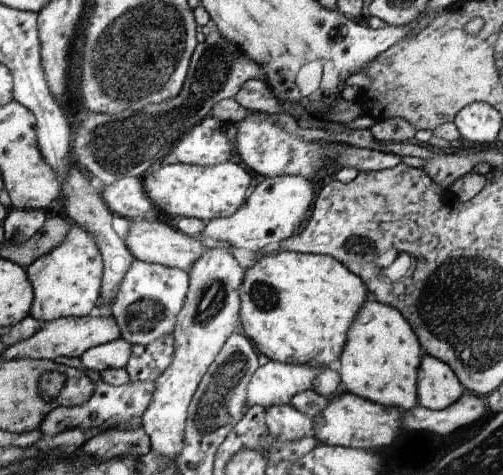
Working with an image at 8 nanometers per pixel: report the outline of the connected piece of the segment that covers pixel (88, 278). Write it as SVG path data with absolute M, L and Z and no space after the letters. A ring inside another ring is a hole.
M74 224L59 248L54 248L29 266L29 279L34 285L34 306L30 316L46 324L60 317L82 318L95 313L104 270L104 257L97 241L85 228Z

